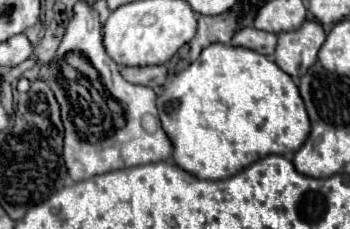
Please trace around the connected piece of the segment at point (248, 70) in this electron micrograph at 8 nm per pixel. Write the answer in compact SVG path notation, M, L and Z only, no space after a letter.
M215 43L203 49L197 61L163 85L155 105L161 127L173 145L175 165L203 181L227 179L263 155L295 153L309 135L309 117L293 79L271 59L245 47Z

